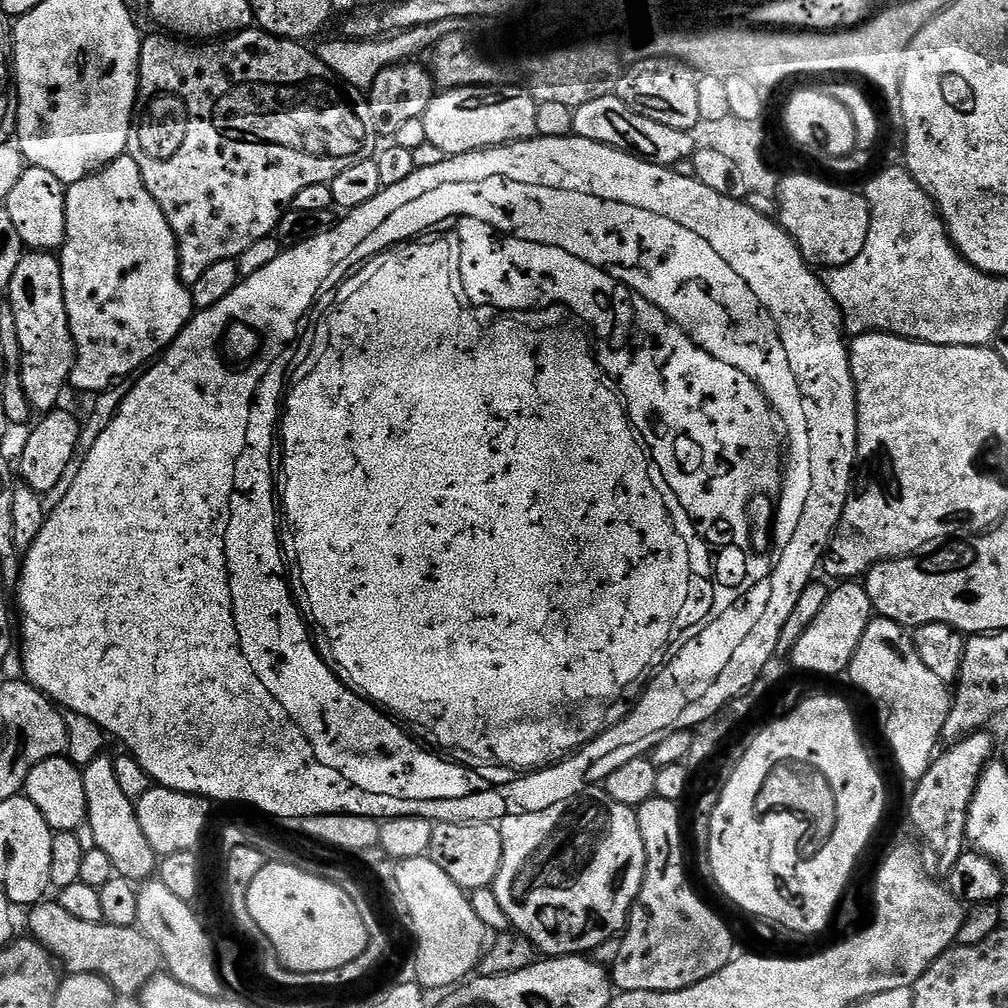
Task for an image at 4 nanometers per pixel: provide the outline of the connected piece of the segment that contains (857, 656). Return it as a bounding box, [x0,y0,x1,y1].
[846,618,954,782]

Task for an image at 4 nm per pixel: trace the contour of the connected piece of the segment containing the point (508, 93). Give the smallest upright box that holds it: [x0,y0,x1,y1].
[423,86,538,157]

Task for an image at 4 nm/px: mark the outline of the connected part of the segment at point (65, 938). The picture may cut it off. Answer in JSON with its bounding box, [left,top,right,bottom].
[29,902,161,996]

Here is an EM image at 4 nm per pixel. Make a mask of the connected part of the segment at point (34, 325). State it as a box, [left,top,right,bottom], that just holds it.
[6,251,76,413]

